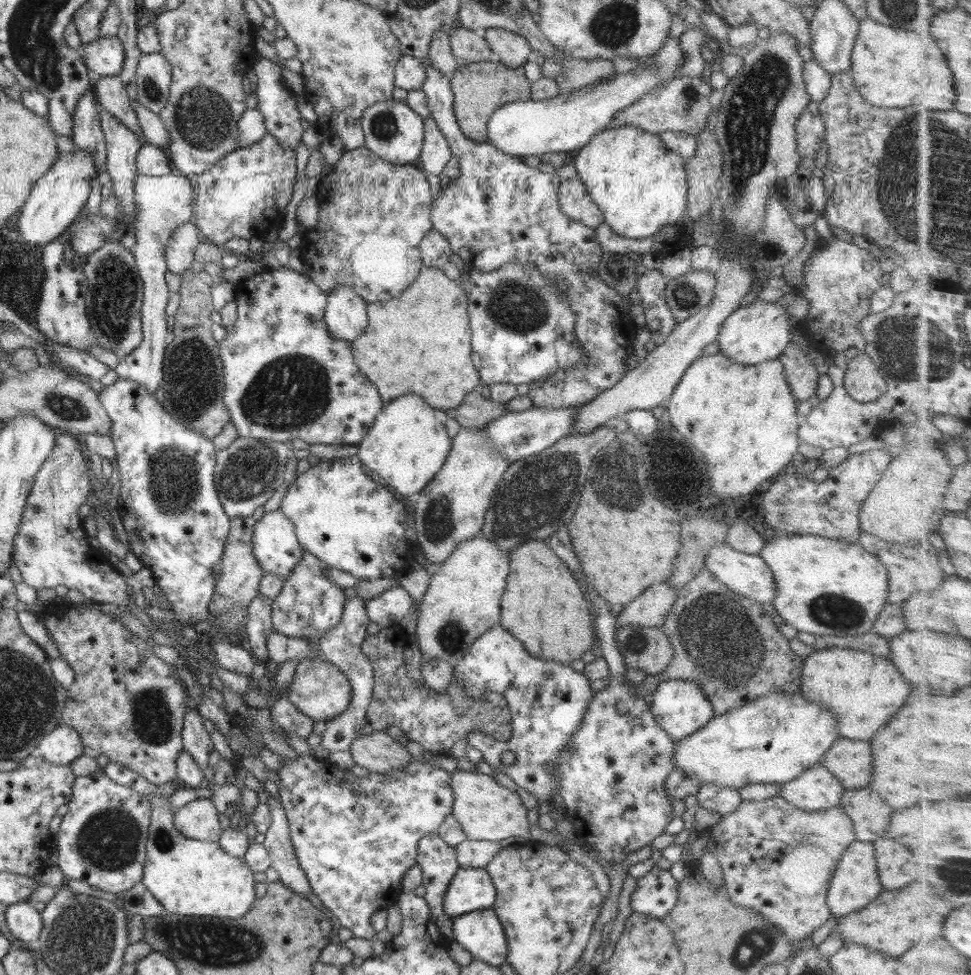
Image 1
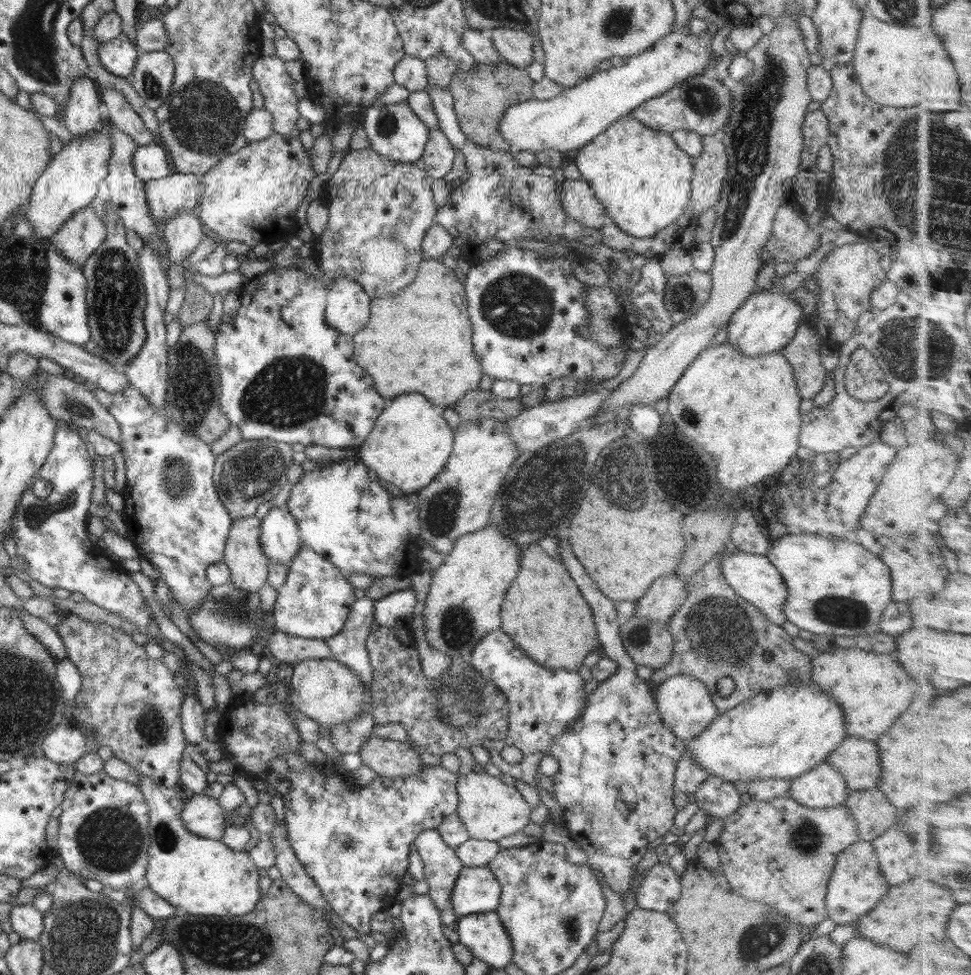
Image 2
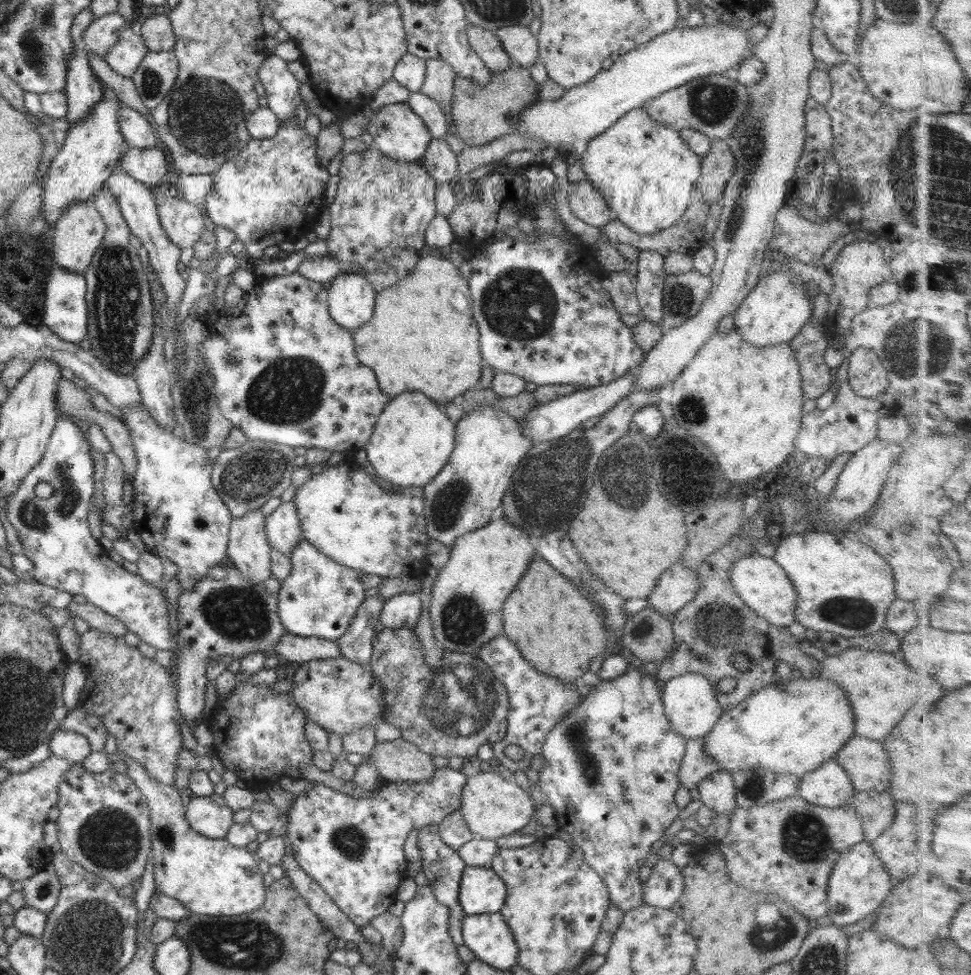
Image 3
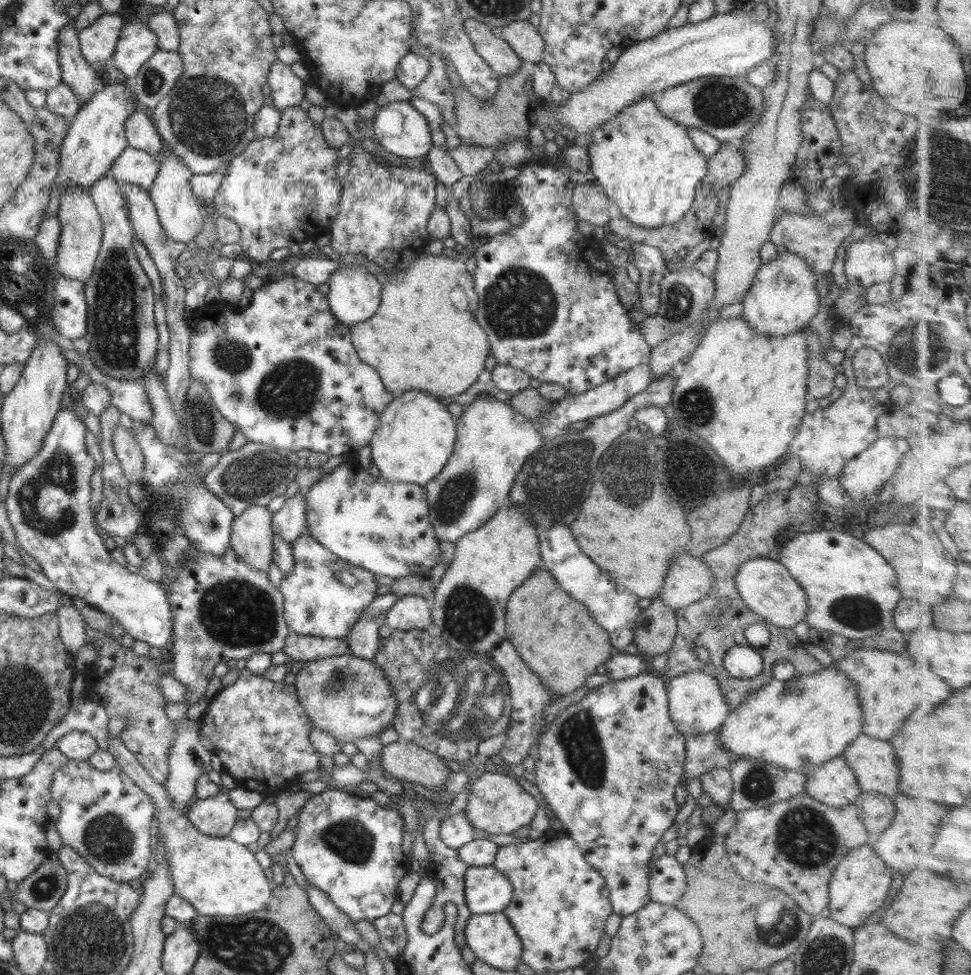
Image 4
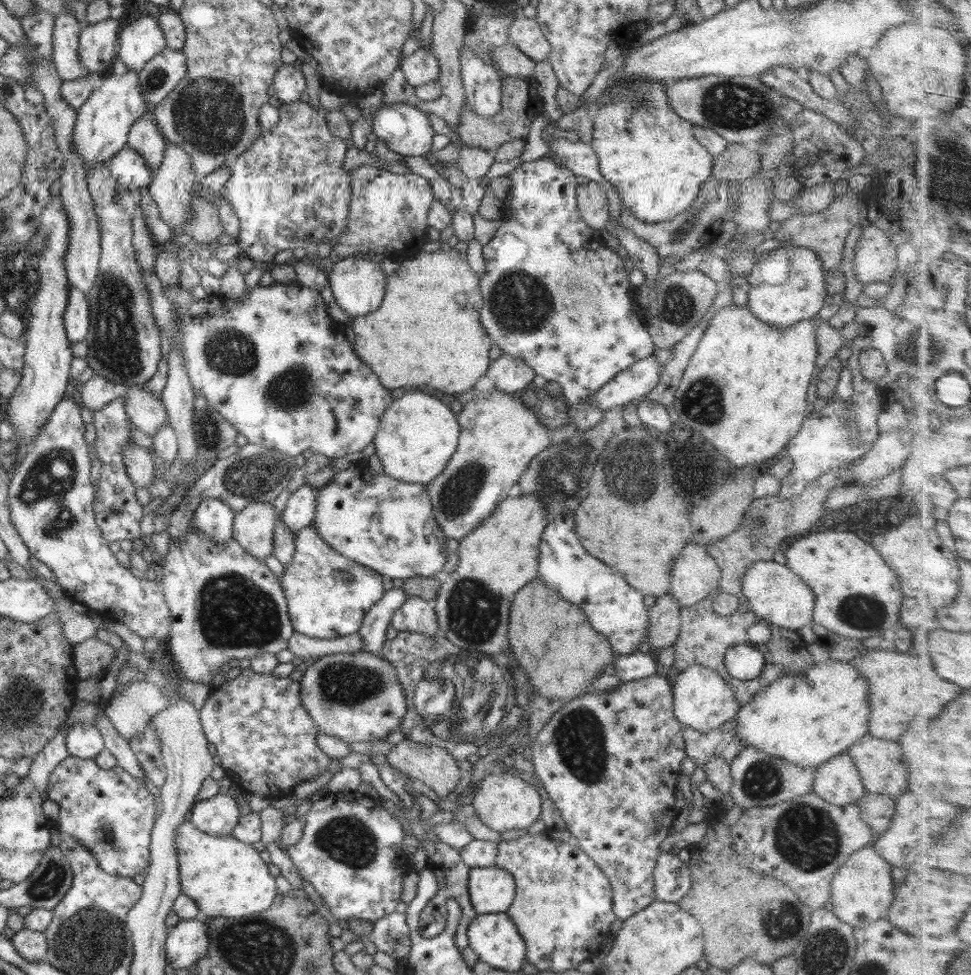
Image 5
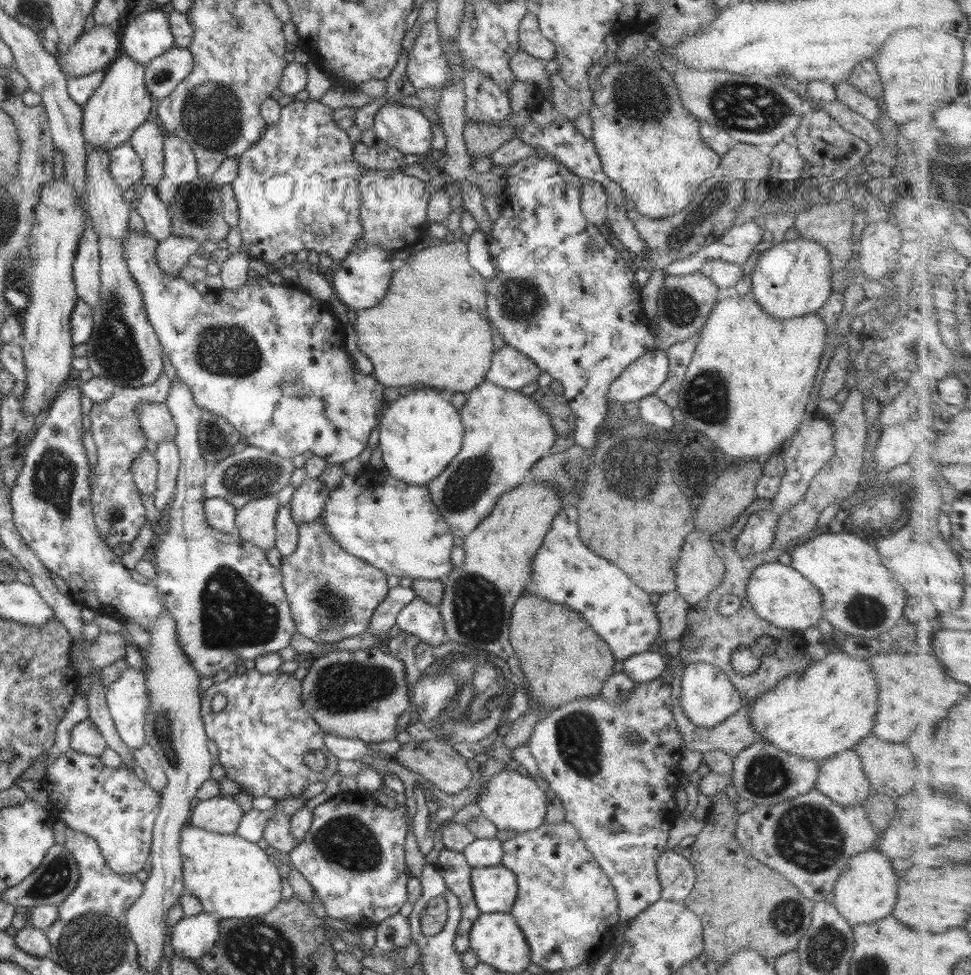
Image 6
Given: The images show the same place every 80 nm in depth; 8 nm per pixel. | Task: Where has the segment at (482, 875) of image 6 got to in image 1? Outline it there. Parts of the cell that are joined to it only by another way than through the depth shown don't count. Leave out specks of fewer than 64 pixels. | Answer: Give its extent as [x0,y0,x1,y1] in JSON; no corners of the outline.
[443,868,496,918]

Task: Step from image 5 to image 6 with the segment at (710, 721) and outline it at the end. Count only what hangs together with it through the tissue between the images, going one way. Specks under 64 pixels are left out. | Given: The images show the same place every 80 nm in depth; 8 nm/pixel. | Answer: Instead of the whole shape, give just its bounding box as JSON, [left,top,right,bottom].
[680,664,743,727]

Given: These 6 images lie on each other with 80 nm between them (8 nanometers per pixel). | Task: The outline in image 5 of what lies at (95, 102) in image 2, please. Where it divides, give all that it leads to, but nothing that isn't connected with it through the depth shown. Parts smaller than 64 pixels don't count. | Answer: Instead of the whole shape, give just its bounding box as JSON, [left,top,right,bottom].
[52,4,89,81]

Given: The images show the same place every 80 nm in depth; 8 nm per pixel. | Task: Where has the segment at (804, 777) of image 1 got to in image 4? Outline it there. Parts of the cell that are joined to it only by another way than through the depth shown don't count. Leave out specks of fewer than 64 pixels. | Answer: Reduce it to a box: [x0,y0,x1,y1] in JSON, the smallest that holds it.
[805,755,862,807]

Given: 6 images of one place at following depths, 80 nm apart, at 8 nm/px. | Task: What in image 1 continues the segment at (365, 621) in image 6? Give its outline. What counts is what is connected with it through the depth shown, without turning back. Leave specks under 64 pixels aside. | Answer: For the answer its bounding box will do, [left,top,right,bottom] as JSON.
[271,550,347,638]

